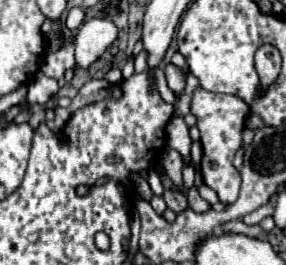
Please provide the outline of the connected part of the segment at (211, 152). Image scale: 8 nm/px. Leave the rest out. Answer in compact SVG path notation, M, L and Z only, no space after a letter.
M197 87L191 97L191 113L197 117L197 129L201 133L203 183L209 185L213 191L217 191L219 201L231 205L239 197L239 171L233 167L233 157L235 157L235 151L241 147L241 133L249 117L249 107L243 99L235 95L211 93Z

